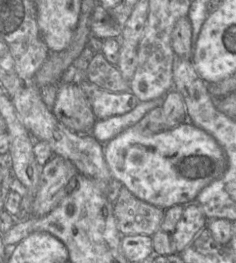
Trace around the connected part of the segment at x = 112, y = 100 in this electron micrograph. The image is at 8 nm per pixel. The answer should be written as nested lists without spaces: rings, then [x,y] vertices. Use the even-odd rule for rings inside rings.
[[[86,79],[76,84],[88,99],[97,120],[128,113],[139,103],[130,90],[113,93],[99,88]]]

